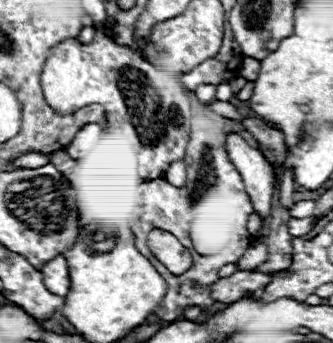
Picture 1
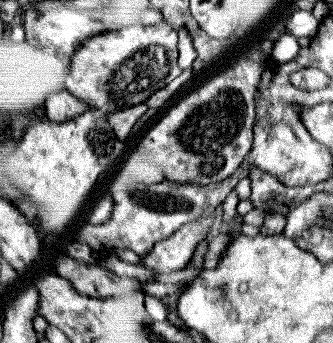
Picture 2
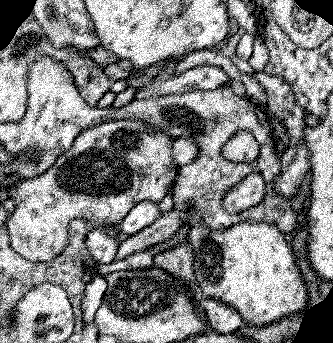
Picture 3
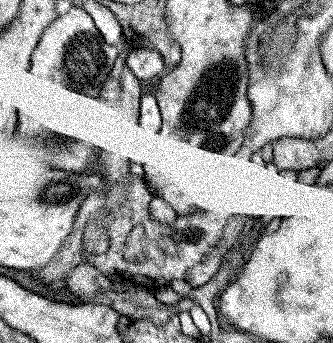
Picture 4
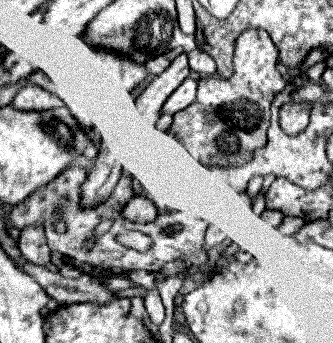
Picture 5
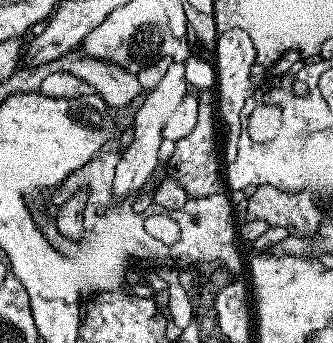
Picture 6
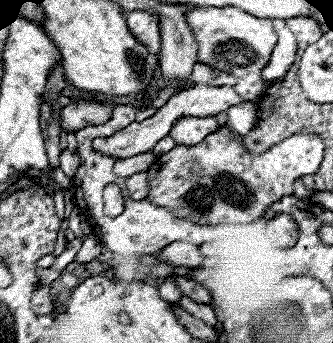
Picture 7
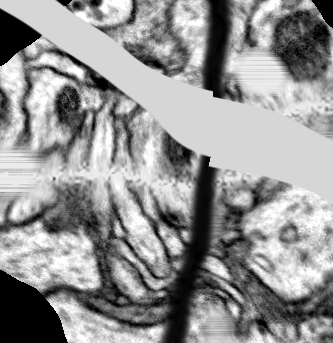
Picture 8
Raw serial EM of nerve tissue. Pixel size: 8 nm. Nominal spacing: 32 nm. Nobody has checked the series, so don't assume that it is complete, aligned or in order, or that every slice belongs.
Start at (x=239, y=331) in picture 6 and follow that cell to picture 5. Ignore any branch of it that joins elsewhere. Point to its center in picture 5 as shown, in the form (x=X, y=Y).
(x=261, y=313)

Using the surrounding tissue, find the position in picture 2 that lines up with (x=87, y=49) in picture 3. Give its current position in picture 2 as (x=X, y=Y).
(x=289, y=219)

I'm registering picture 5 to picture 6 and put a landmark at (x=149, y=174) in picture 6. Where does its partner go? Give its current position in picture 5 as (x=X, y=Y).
(x=113, y=194)

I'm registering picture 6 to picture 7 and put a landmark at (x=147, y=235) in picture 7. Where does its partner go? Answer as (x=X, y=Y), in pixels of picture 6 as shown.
(x=216, y=223)

